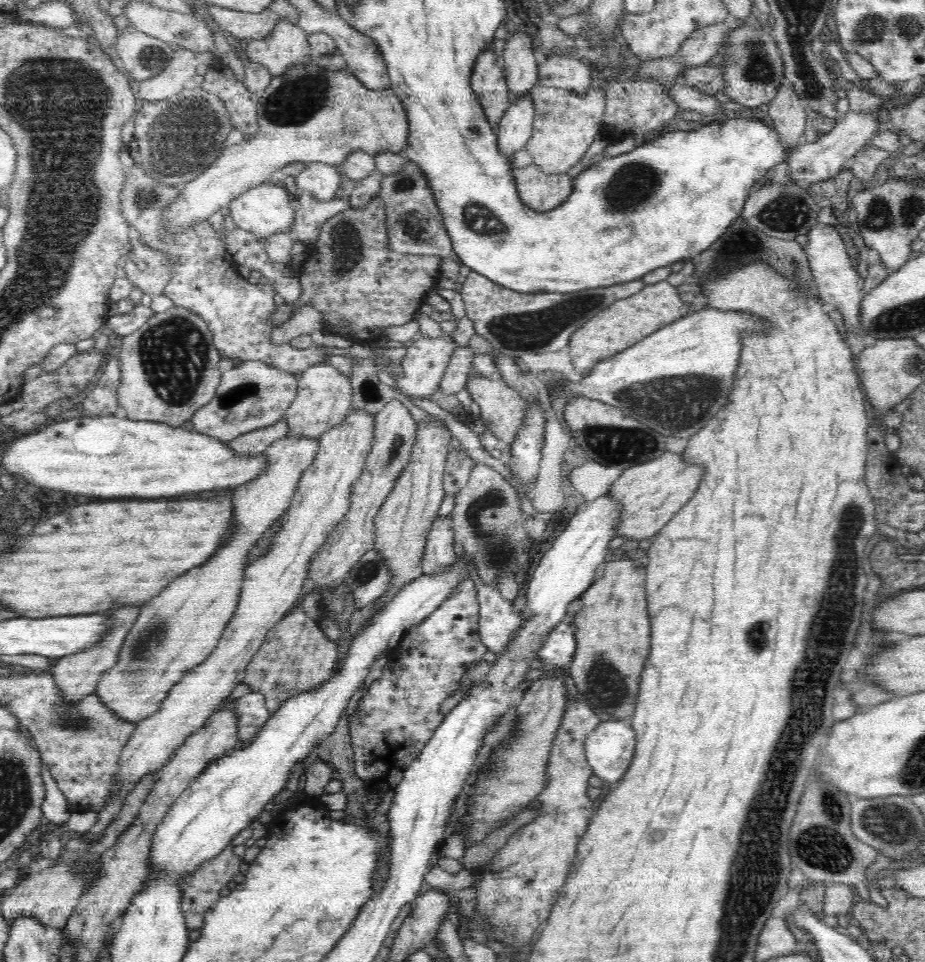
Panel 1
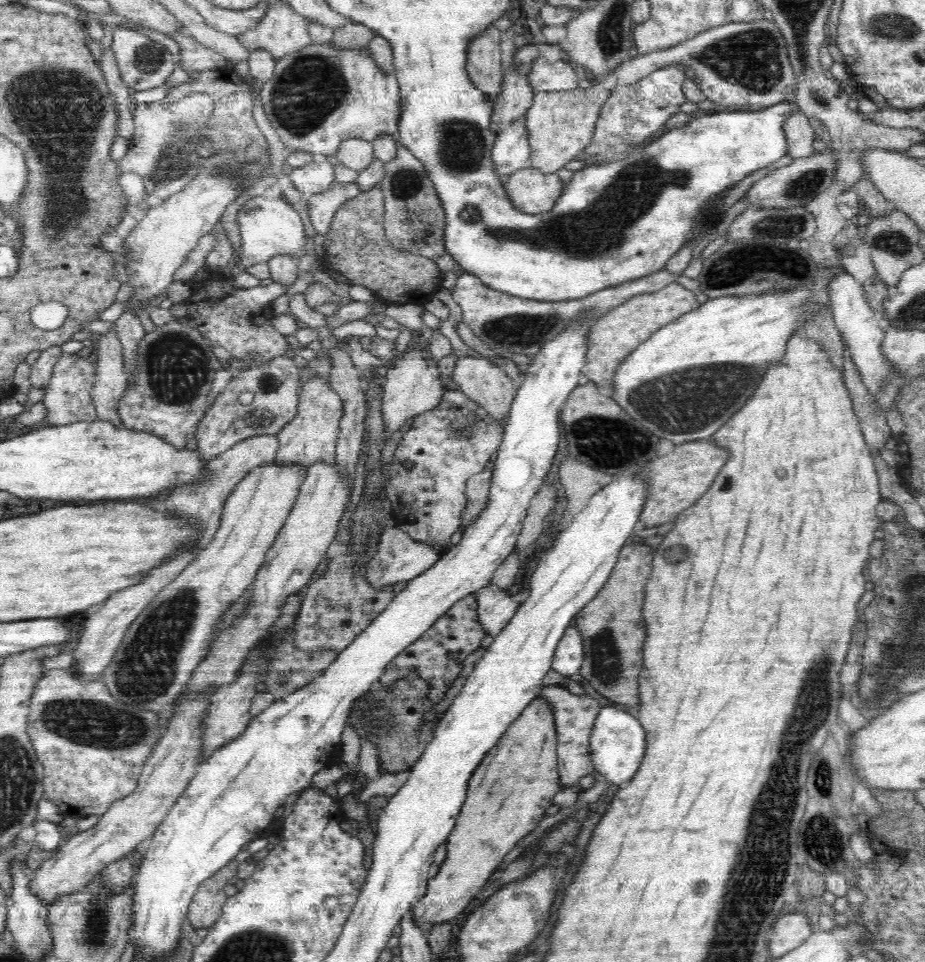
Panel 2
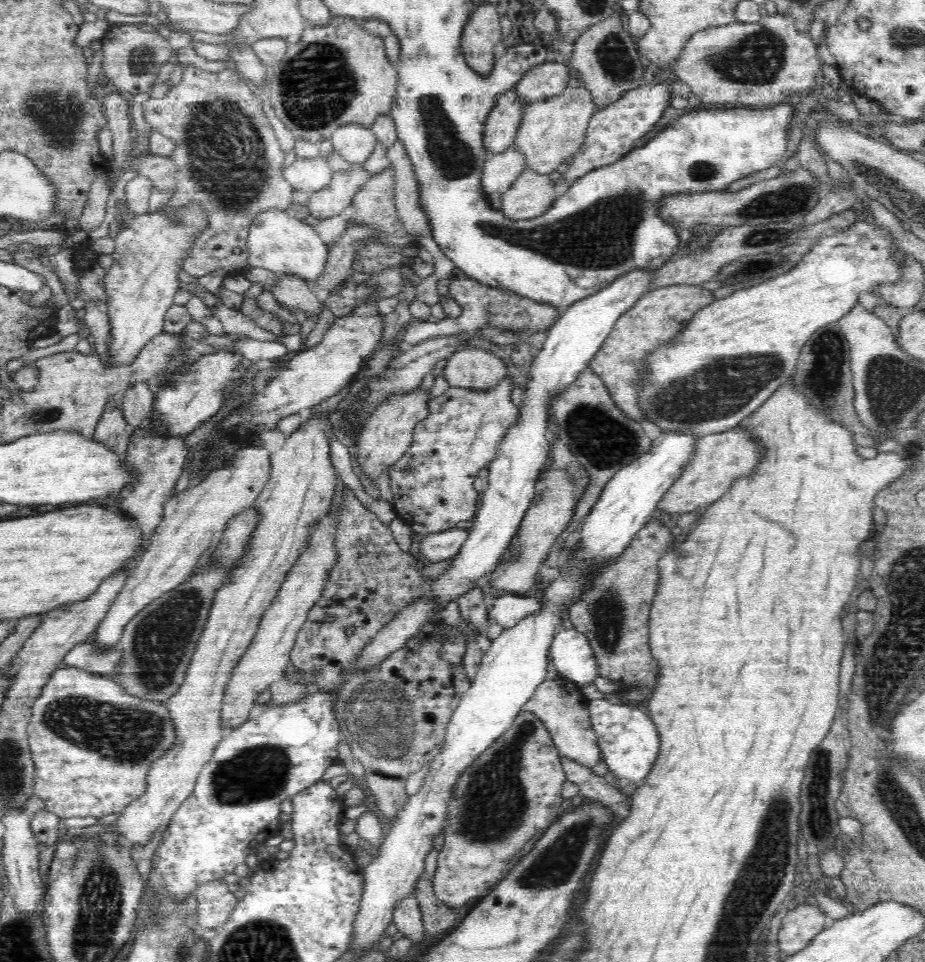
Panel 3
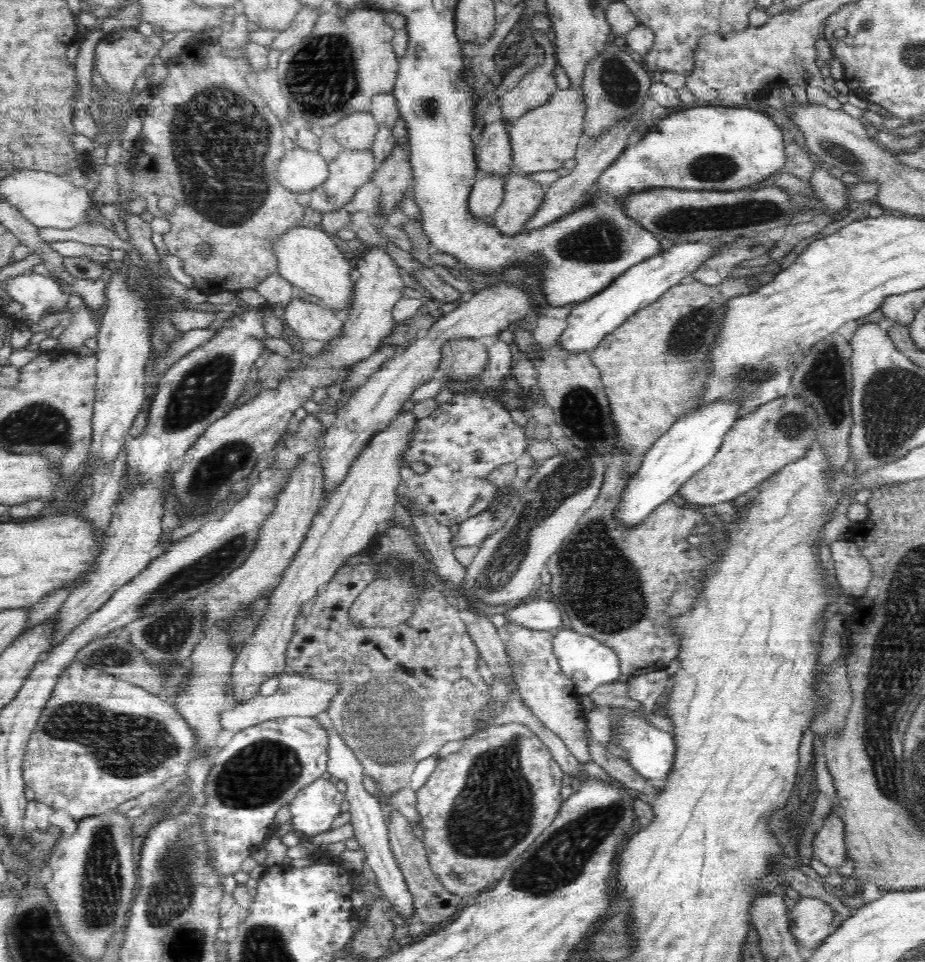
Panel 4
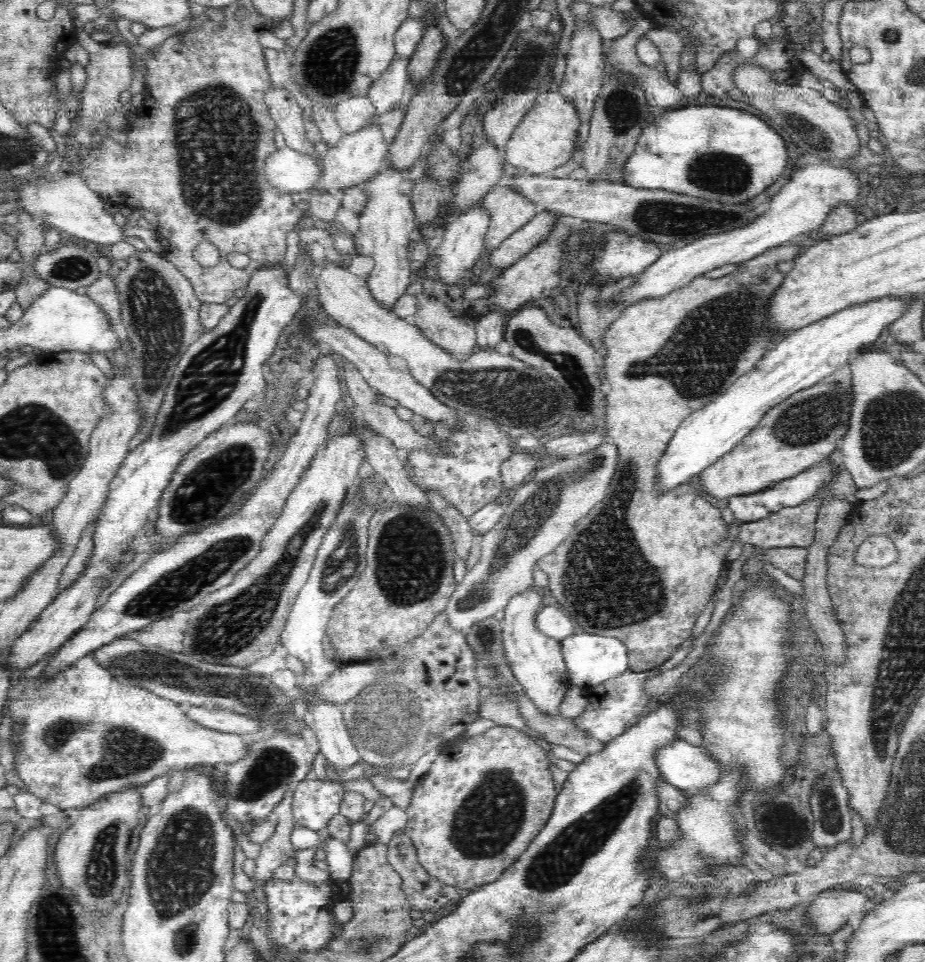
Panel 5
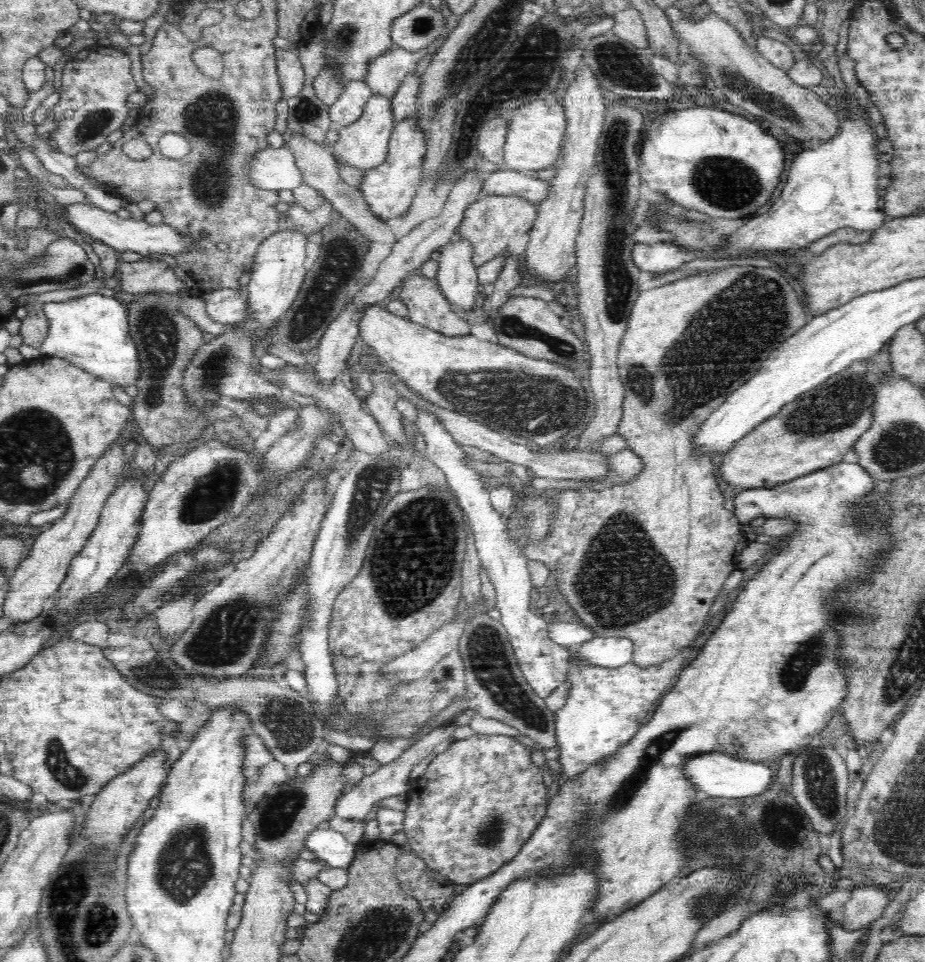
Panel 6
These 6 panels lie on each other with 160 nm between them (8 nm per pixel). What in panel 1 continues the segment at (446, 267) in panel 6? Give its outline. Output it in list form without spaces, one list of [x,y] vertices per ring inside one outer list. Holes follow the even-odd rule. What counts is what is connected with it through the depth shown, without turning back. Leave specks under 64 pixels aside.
[[[528,94],[511,100],[504,116],[496,128],[498,150],[511,157],[525,150],[532,134],[535,108]]]

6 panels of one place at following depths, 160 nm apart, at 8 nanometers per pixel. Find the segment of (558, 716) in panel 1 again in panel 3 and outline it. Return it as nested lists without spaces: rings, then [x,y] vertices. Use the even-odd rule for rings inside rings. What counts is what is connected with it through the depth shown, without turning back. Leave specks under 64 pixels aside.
[[[522,710],[522,712],[520,712],[514,719],[511,727],[508,728],[504,734],[501,734],[501,737],[498,738],[490,748],[486,748],[476,760],[472,760],[472,764],[470,764],[464,772],[460,772],[458,782],[452,787],[452,802],[448,803],[448,818],[446,818],[443,831],[441,832],[445,841],[438,849],[436,873],[432,878],[434,894],[436,897],[444,901],[448,907],[455,909],[464,906],[464,904],[468,904],[472,898],[481,899],[485,896],[490,889],[494,888],[497,883],[503,879],[504,870],[506,870],[506,866],[510,864],[510,860],[512,860],[512,858],[514,858],[514,856],[516,856],[516,854],[518,854],[518,852],[520,852],[520,850],[522,850],[522,848],[536,836],[536,832],[540,832],[540,830],[544,830],[544,828],[547,829],[557,817],[560,816],[561,811],[559,811],[559,808],[563,802],[560,790],[562,785],[566,782],[566,774],[564,773],[560,761],[560,753],[555,748],[551,734],[546,730],[542,721],[535,714]]]

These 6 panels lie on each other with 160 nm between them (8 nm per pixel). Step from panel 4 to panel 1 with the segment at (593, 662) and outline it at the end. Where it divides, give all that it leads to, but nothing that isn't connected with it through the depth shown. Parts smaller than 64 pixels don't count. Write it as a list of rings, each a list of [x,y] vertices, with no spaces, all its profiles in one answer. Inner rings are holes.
[[[563,621],[548,634],[544,644],[540,646],[537,656],[548,664],[564,666],[570,664],[574,658],[576,650],[576,637],[571,626],[571,621]]]

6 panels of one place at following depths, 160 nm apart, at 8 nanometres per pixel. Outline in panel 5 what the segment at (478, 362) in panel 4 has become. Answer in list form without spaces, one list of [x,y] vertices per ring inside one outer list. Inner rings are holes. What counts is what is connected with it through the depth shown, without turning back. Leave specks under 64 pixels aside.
[[[436,296],[419,297],[418,312],[407,318],[407,322],[416,326],[434,345],[450,352],[458,359],[471,355],[477,344],[477,333],[473,323],[456,316]]]

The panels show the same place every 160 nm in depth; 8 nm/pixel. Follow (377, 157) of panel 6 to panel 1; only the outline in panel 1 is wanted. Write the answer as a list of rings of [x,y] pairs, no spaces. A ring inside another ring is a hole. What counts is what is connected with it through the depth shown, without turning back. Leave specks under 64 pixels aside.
[[[309,193],[300,198],[300,207],[294,211],[294,222],[289,233],[295,240],[311,245],[318,238],[320,226],[335,214],[348,210],[349,198],[334,197],[327,201],[314,199]]]

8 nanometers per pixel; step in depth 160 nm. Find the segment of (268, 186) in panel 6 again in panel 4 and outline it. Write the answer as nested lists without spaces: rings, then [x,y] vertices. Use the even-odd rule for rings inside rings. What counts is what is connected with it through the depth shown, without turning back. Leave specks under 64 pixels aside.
[[[298,146],[286,150],[275,168],[277,182],[298,194],[321,185],[328,175],[328,163],[319,151],[308,151]]]

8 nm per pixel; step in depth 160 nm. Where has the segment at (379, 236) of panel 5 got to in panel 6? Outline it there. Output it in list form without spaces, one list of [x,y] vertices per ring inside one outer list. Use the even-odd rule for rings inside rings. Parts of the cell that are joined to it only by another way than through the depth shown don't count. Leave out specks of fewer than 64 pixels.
[[[416,116],[395,123],[387,157],[380,166],[365,170],[361,180],[361,194],[378,219],[387,223],[391,218],[402,216],[411,207],[410,204],[418,192],[426,155],[426,139]]]

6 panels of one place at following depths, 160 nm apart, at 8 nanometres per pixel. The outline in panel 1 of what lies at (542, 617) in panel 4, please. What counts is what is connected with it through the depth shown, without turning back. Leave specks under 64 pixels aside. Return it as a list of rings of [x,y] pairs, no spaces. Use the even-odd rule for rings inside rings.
[[[484,581],[478,582],[476,586],[480,609],[480,640],[483,646],[497,657],[505,651],[505,646],[523,623],[522,617],[512,607],[512,601],[502,598],[497,588],[490,590],[490,585],[486,586]]]

